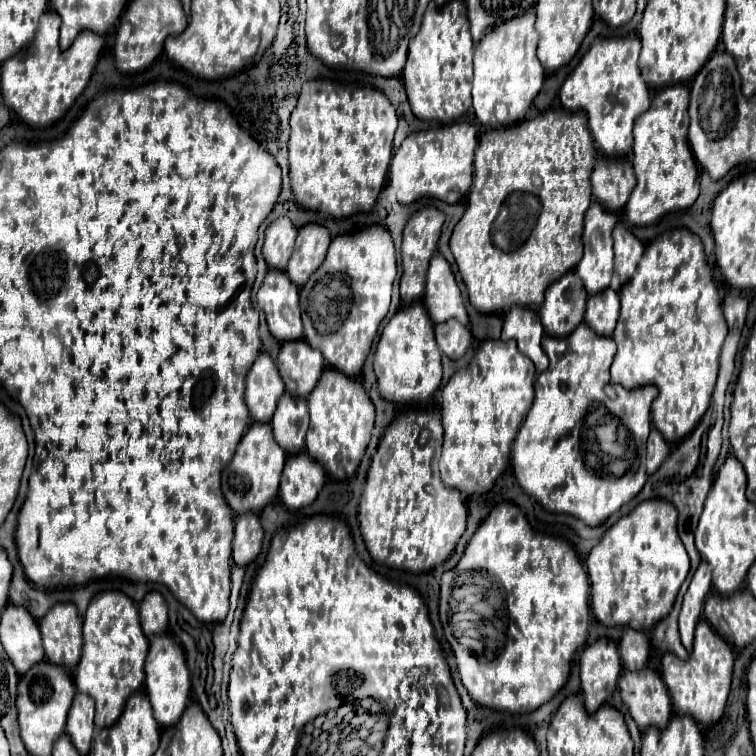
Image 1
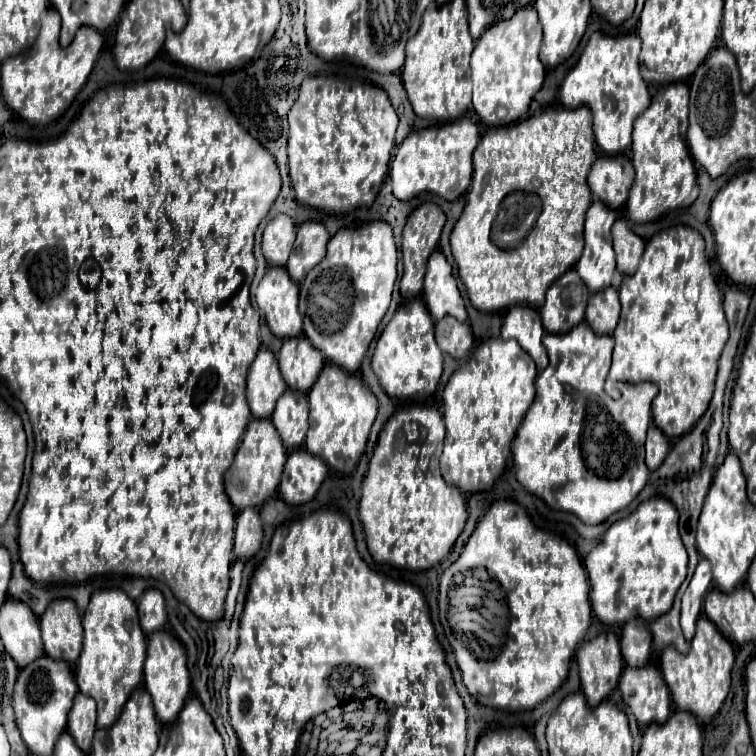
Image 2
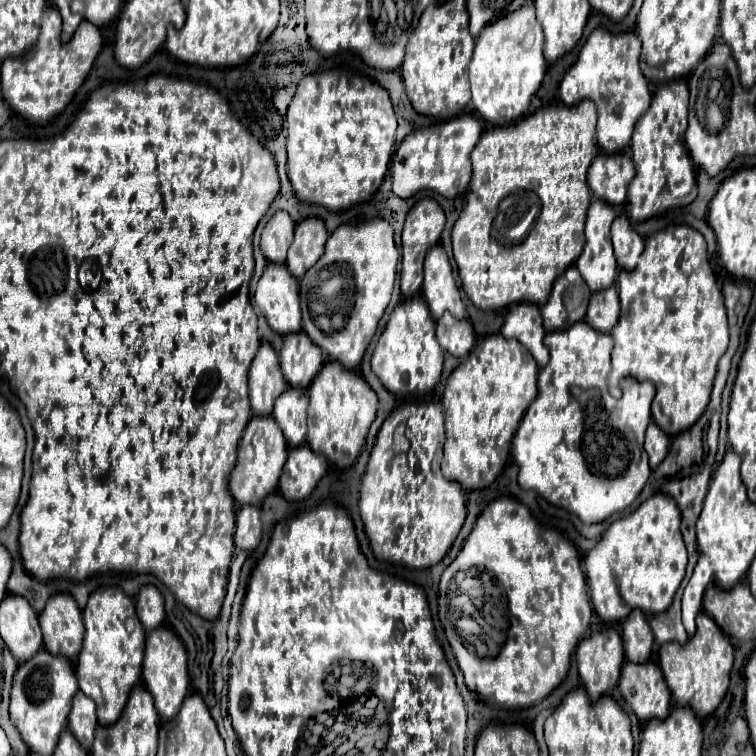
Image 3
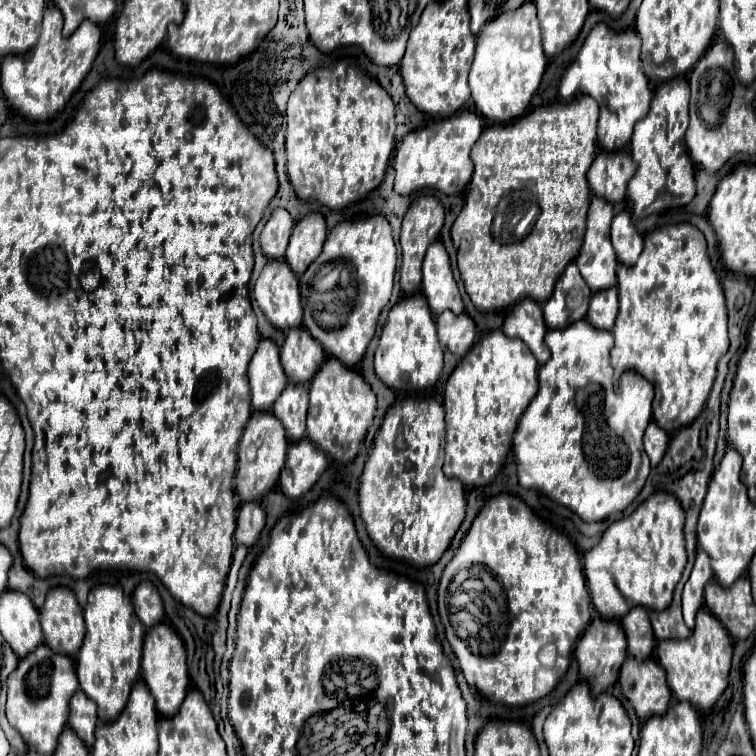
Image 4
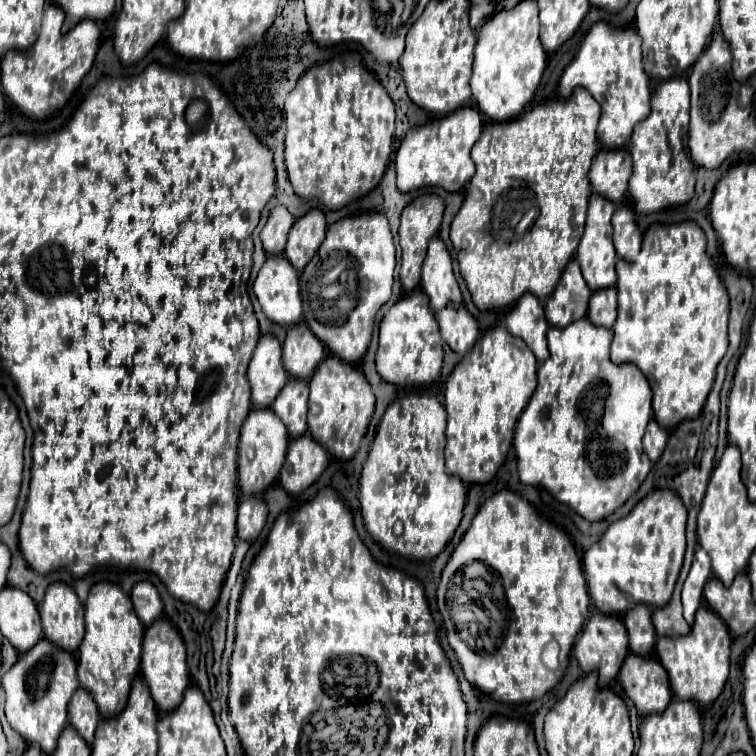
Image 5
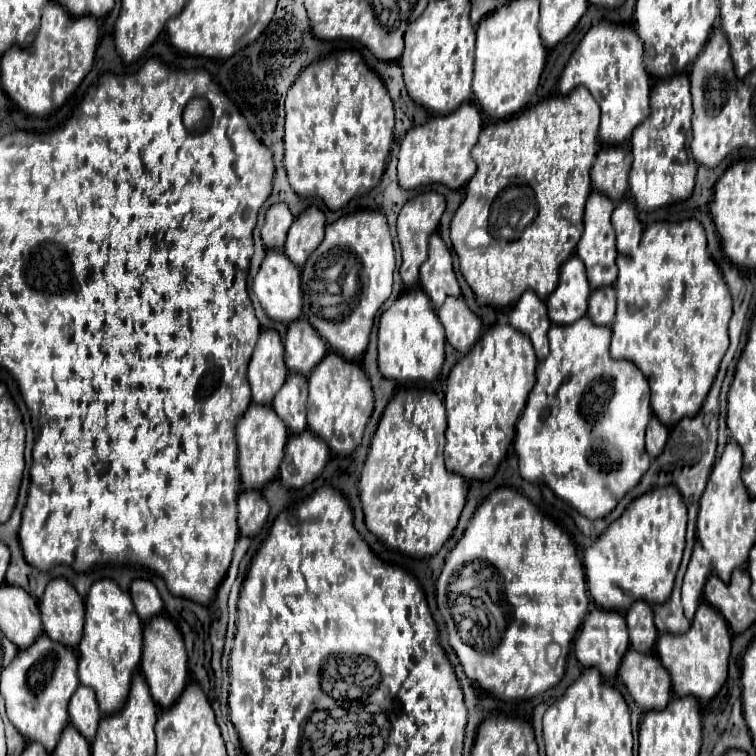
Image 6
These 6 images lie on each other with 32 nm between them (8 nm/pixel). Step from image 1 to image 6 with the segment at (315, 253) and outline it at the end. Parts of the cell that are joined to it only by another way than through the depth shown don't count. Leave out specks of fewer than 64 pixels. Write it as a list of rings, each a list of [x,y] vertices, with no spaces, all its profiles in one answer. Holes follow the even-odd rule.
[[[318,206],[306,208],[294,220],[288,230],[284,252],[296,266],[304,266],[304,260],[318,248],[320,240],[324,238],[324,226],[326,220]]]

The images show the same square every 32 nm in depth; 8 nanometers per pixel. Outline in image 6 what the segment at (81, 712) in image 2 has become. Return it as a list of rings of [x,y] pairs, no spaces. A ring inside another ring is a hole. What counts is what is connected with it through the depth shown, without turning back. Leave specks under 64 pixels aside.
[[[78,686],[74,696],[70,698],[70,722],[78,728],[78,732],[92,742],[96,728],[98,728],[98,720],[100,720],[100,708],[96,702],[96,692],[88,686]]]

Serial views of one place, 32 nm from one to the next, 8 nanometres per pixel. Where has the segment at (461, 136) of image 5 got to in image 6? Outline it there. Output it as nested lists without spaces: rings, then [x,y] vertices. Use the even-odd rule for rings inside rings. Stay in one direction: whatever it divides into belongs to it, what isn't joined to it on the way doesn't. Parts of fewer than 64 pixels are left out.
[[[464,102],[450,116],[432,116],[422,126],[408,130],[398,152],[398,180],[402,188],[416,188],[432,182],[446,184],[456,190],[468,184],[476,172],[472,148],[478,142],[482,128],[482,114],[472,102]]]

